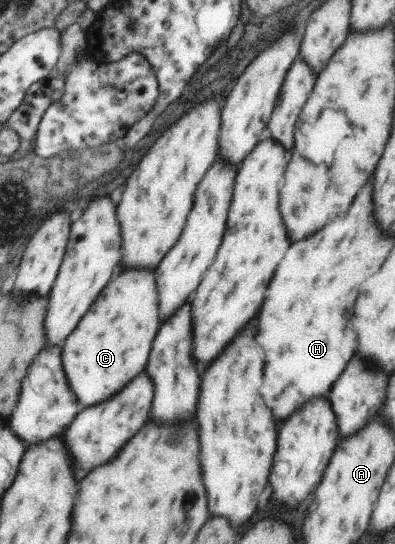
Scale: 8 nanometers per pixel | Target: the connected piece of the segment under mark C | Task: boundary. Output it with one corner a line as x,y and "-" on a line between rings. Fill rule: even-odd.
124,270
110,288
102,292
102,300
94,304
94,312
78,325
78,332
62,344
66,348
66,370
74,380
74,392
84,406
94,406
114,396
148,364
152,340
160,326
156,276
152,270

